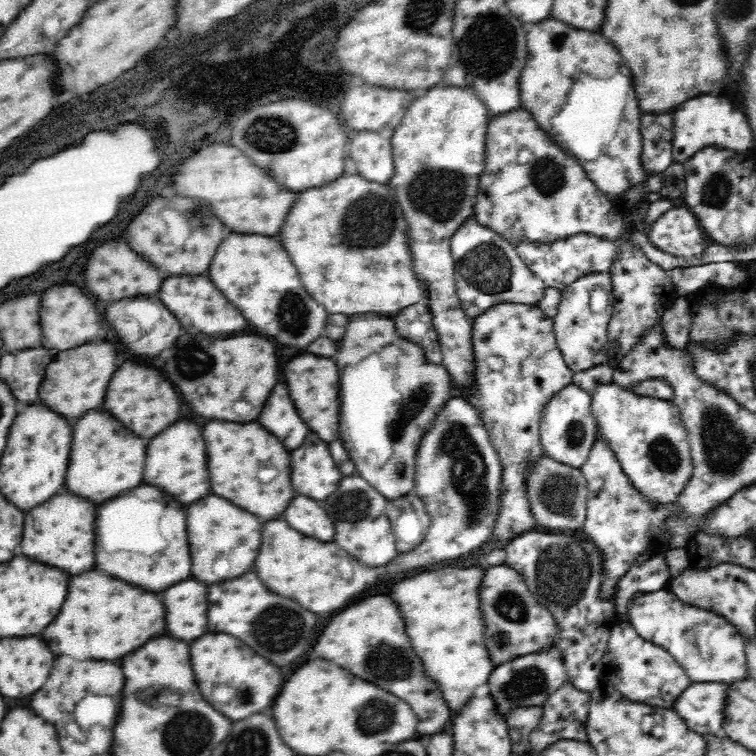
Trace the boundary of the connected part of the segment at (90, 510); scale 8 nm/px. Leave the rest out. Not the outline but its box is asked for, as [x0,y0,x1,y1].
[22,492,96,574]

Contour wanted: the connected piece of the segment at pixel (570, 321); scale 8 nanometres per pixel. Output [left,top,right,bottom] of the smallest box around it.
[553,272,613,372]

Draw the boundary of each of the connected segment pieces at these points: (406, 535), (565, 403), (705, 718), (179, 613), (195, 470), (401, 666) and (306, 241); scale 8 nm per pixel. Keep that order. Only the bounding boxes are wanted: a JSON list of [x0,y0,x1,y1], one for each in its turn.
[[386,492,429,553],[540,383,599,468],[674,684,730,734],[164,580,208,640],[144,422,210,504],[314,596,453,737],[280,174,432,318]]

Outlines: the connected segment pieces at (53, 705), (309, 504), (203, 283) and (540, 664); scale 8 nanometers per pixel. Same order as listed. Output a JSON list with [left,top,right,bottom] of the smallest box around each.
[[32,656,124,726],[284,496,335,542],[160,276,248,332],[488,648,566,715]]

